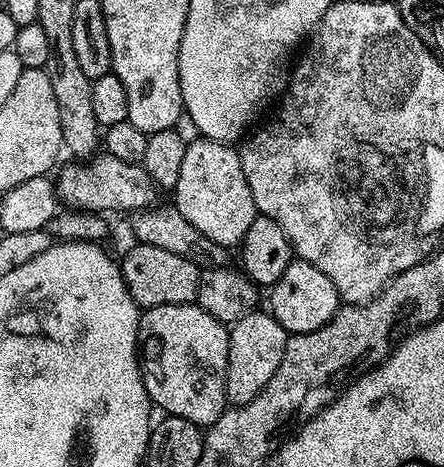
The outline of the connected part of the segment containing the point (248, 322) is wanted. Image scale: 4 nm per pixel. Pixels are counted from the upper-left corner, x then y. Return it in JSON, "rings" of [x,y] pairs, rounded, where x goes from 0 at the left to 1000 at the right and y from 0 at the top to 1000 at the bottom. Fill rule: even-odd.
{"rings":[[[570,666],[525,690],[516,704],[516,769],[507,803],[507,837],[511,865],[550,867],[561,854],[579,854],[579,846],[615,812],[624,786],[633,786],[633,769],[642,760],[649,711],[624,692],[608,668]]]}

